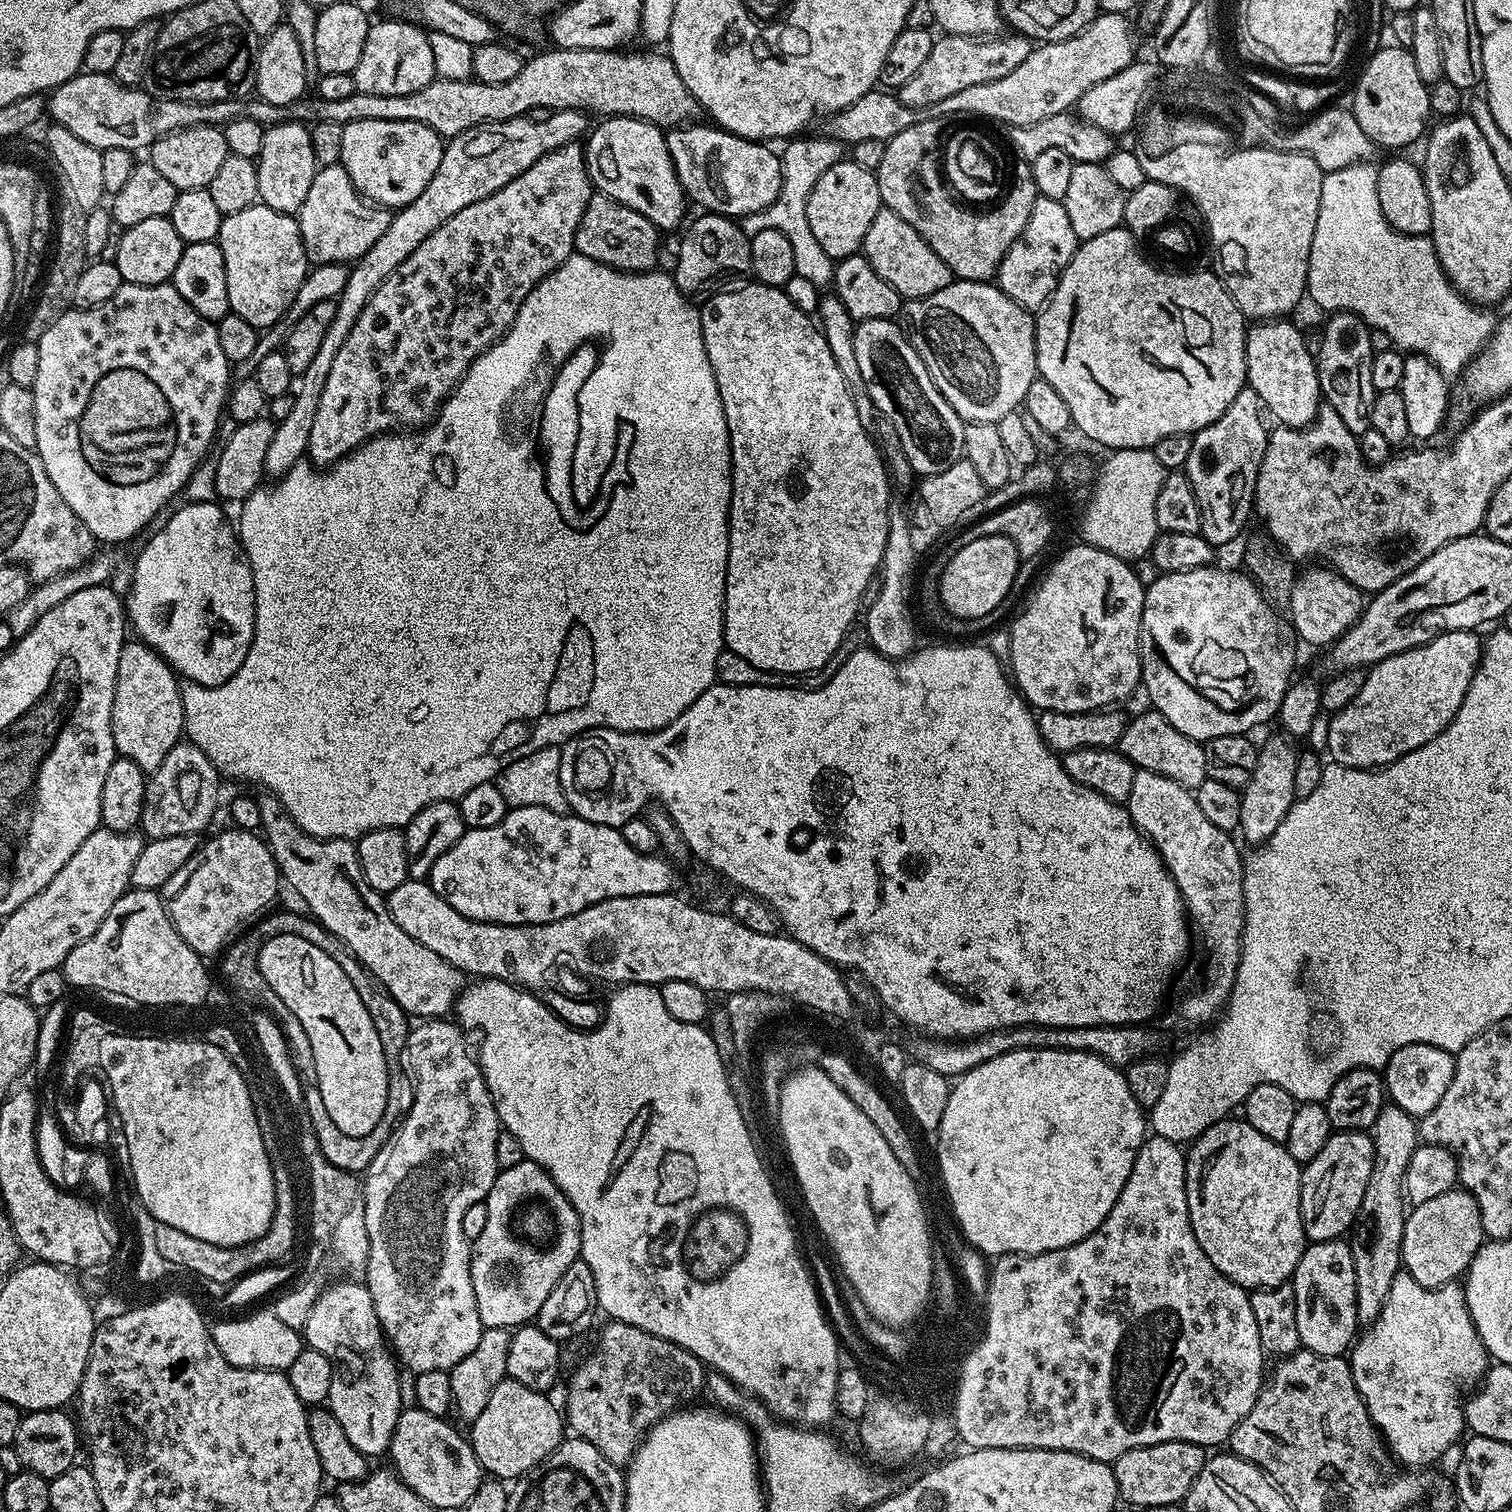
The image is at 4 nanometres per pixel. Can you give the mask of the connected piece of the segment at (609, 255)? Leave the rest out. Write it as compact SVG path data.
M594 194L582 214L582 222L578 222L575 251L586 258L594 258L594 262L608 264L619 272L650 272L657 267L656 259L660 256L660 248L656 243L660 236L658 229L642 214L630 210L630 206L622 206L622 202L609 196Z

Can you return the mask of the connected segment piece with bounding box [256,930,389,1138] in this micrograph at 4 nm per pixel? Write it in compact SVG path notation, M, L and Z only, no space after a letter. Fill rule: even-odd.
M290 930L281 931L277 936L271 936L268 940L263 941L260 952L257 954L256 967L259 968L262 978L266 980L278 998L286 1002L290 1014L302 1022L302 1030L306 1030L306 1038L310 1038L310 1050L314 1054L314 1073L316 1075L316 1085L320 1091L318 1104L324 1108L324 1114L327 1123L338 1126L339 1130L352 1137L365 1138L373 1130L383 1117L383 1111L386 1109L387 1096L387 1066L389 1064L387 1056L382 1050L382 1045L378 1038L378 1033L374 1030L374 1022L370 1022L370 1010L362 1004L362 999L358 996L358 991L354 988L354 982L350 982L348 977L348 968L340 965L330 953L324 948L319 948L312 940L307 940L304 936L295 936Z

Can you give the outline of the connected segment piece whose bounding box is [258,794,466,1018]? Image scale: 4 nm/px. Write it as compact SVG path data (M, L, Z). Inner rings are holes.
M271 794L259 797L258 814L259 831L280 867L283 883L289 884L304 899L313 918L356 955L355 959L364 965L372 979L409 1017L447 1017L466 987L465 973L438 958L430 946L414 942L394 922L387 899L369 886L362 874L356 844L351 840L320 840L317 836L308 836L288 816L279 798Z

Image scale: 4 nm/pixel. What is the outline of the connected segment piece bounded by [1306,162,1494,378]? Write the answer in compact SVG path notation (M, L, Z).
M1372 162L1346 166L1342 170L1324 173L1322 198L1318 206L1318 226L1314 226L1314 242L1310 242L1310 266L1308 267L1306 296L1309 301L1312 299L1324 311L1324 314L1353 312L1354 315L1360 317L1368 325L1369 329L1377 328L1385 331L1389 335L1391 343L1397 349L1408 354L1419 354L1430 362L1434 362L1434 366L1438 366L1440 373L1447 378L1459 377L1464 367L1484 349L1485 344L1488 343L1489 338L1492 336L1494 327L1494 319L1492 320L1491 314L1488 313L1491 311L1487 307L1477 306L1466 299L1462 293L1456 291L1456 288L1448 280L1447 274L1444 273L1442 266L1438 262L1438 254L1428 236L1407 236L1401 232L1395 232L1390 226L1390 222L1386 222L1386 218L1382 214L1382 206L1378 206L1378 167Z

